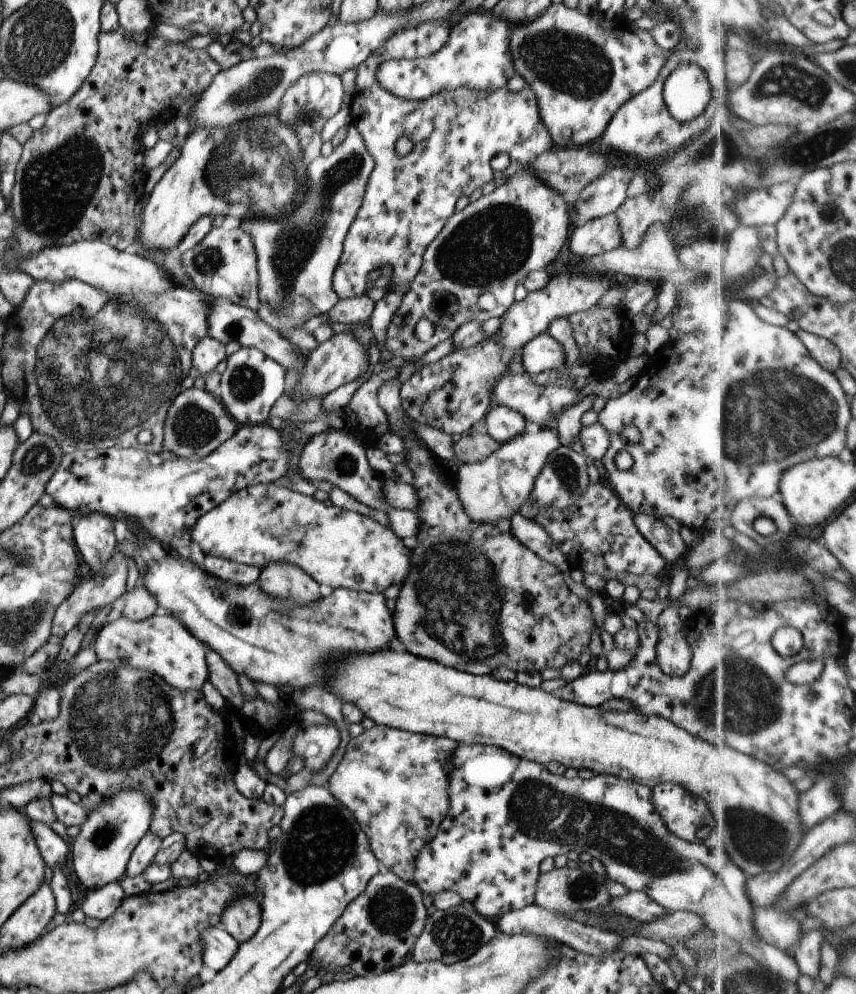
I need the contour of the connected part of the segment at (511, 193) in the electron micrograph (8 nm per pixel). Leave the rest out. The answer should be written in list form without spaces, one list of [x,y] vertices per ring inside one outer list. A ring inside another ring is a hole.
[[[528,166],[511,177],[505,177],[505,182],[497,184],[491,193],[469,202],[463,210],[450,216],[440,234],[428,246],[418,274],[388,325],[383,340],[385,348],[391,356],[412,361],[422,358],[440,342],[453,338],[463,324],[473,321],[482,324],[490,318],[501,318],[515,302],[514,289],[518,282],[522,282],[530,271],[550,270],[552,262],[566,244],[570,224],[566,199]],[[420,318],[428,318],[434,325],[434,334],[426,342],[416,337],[416,323]]]

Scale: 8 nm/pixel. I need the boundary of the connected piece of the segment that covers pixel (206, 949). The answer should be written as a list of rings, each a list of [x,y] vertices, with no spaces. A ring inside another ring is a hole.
[[[221,926],[210,927],[201,935],[203,964],[214,972],[228,966],[239,949],[239,942]]]

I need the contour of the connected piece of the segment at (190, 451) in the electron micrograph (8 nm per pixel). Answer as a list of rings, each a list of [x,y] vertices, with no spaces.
[[[191,387],[182,391],[172,398],[170,408],[167,412],[165,425],[163,428],[163,450],[174,452],[177,457],[184,457],[193,461],[199,461],[204,456],[209,455],[215,448],[234,436],[239,424],[231,417],[225,406],[218,399],[217,395],[208,392],[206,389]]]

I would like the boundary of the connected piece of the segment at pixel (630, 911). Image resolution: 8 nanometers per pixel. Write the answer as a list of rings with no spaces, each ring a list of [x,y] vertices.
[[[643,890],[630,891],[621,898],[614,897],[609,906],[617,913],[622,913],[630,920],[637,921],[638,923],[651,923],[670,914]]]

